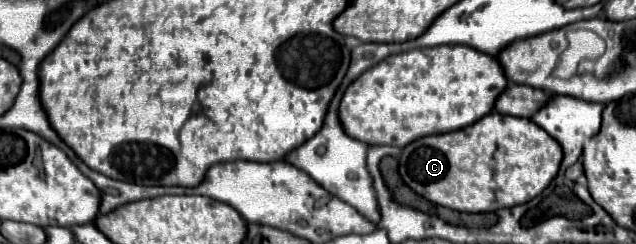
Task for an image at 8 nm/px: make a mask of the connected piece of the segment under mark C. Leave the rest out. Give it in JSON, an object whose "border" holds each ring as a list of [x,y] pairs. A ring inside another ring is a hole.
{"border":[[[491,111],[473,127],[409,143],[399,157],[399,173],[415,193],[437,205],[483,213],[515,207],[537,197],[559,173],[561,161],[561,145],[537,123]]]}

